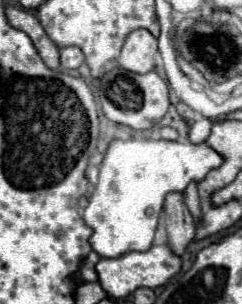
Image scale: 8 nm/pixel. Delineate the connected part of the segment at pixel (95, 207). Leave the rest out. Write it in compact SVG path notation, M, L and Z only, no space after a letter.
M115 139L111 141L105 159L99 167L99 183L95 185L93 195L89 197L89 205L85 207L83 219L85 223L93 229L93 235L89 237L89 243L93 251L101 257L117 257L129 251L149 251L155 229L157 229L157 219L163 211L165 205L165 195L177 191L185 193L187 185L191 181L201 183L211 169L217 169L223 163L223 157L209 147L207 143L179 143L179 141L153 141L153 139Z

